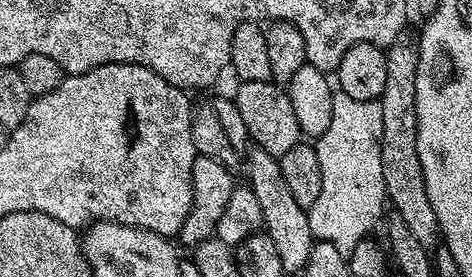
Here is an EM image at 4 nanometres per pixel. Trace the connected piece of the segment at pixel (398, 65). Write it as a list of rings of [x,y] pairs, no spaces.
[[[406,29],[399,33],[399,37],[387,48],[387,85],[379,100],[383,109],[383,137],[381,138],[381,164],[383,165],[383,181],[388,202],[395,206],[396,214],[403,217],[407,229],[417,240],[419,245],[433,249],[438,246],[441,230],[439,221],[435,217],[435,209],[431,209],[431,201],[427,201],[427,185],[423,181],[423,165],[419,165],[417,152],[417,110],[415,109],[415,77],[419,69],[418,36]]]

